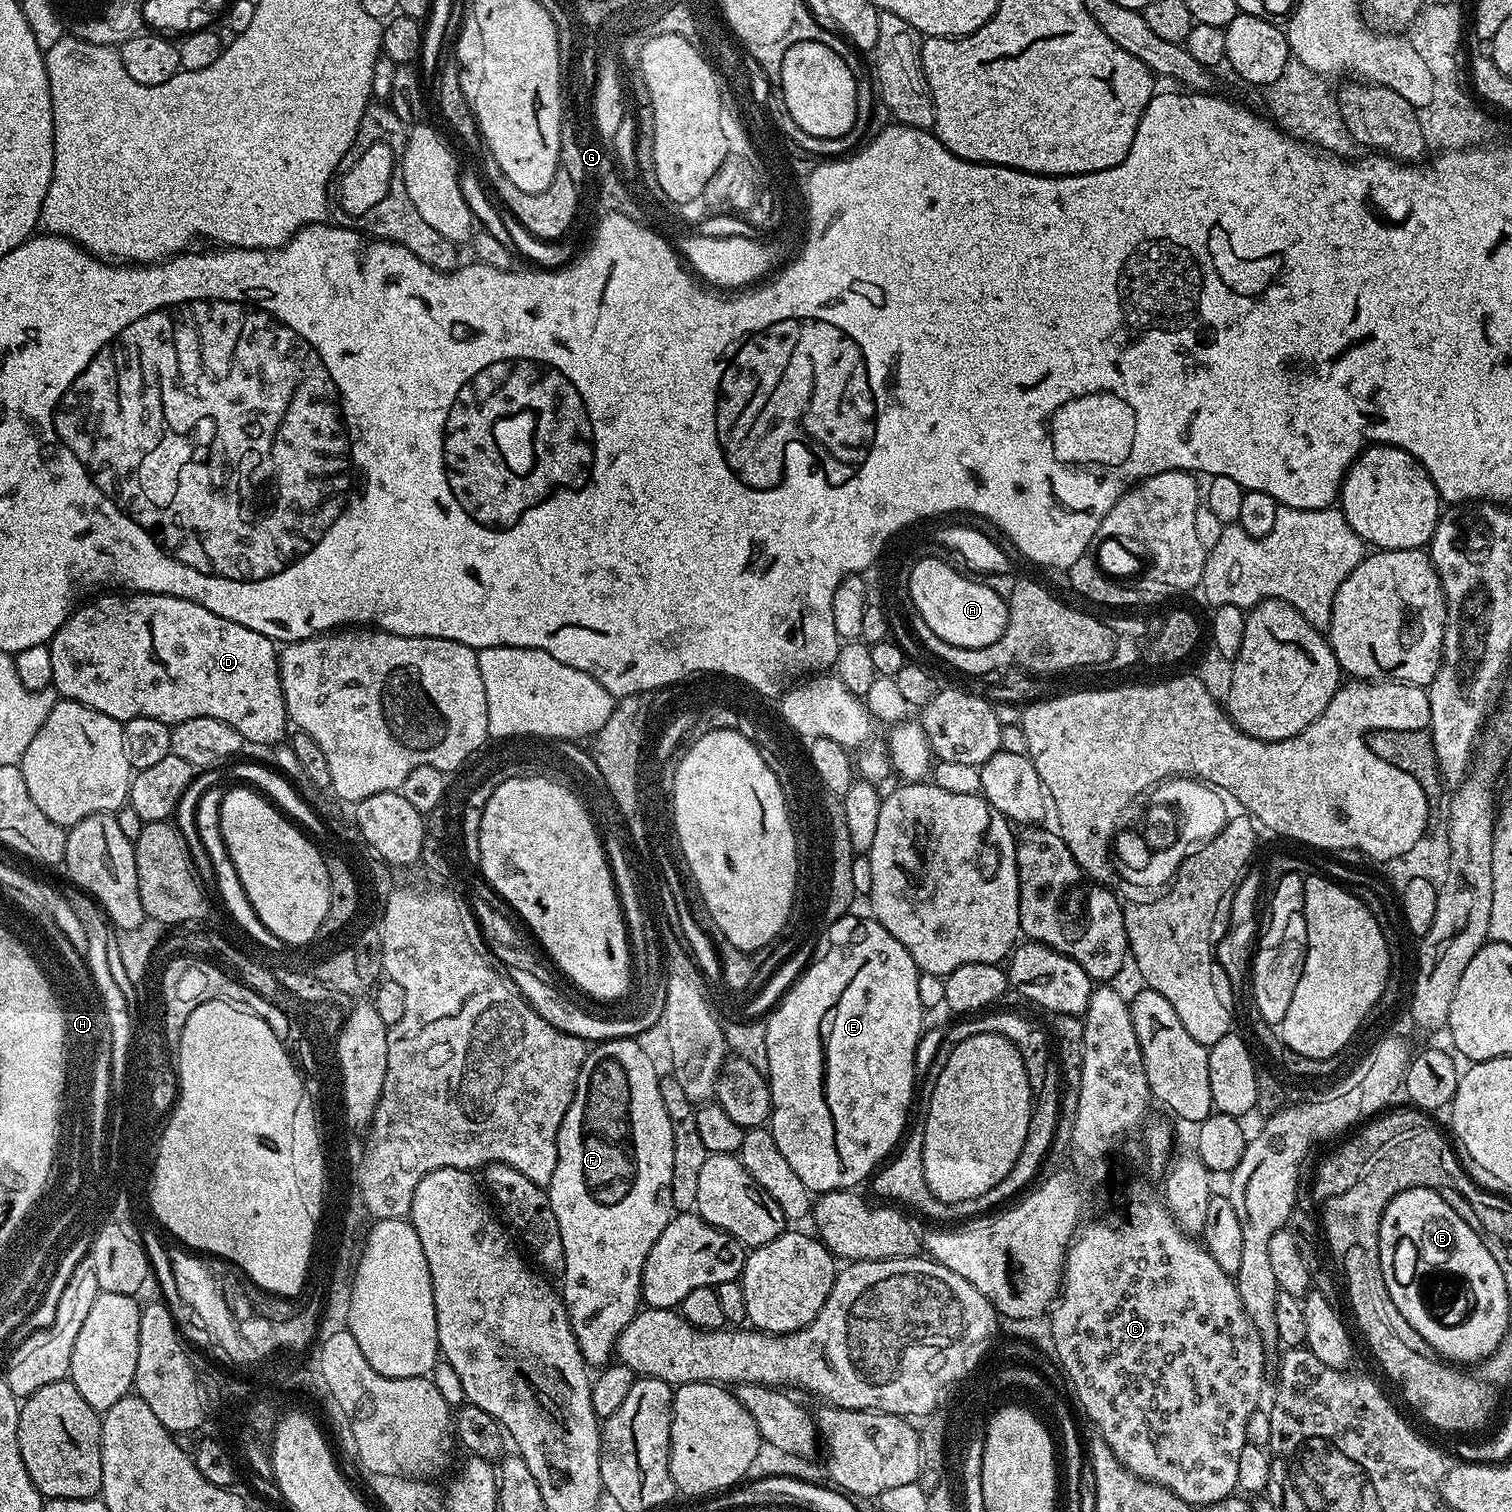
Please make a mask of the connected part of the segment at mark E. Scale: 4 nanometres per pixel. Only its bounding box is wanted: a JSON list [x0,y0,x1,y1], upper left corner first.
[766,918,926,1194]

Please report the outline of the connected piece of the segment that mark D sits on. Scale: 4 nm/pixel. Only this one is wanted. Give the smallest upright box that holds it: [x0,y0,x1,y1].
[48,592,290,746]

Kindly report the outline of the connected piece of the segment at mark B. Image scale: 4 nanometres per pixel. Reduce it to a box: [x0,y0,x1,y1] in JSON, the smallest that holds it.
[1378,1188,1510,1366]

